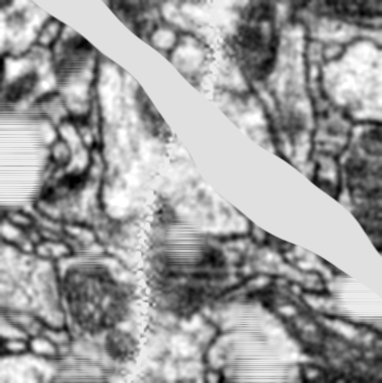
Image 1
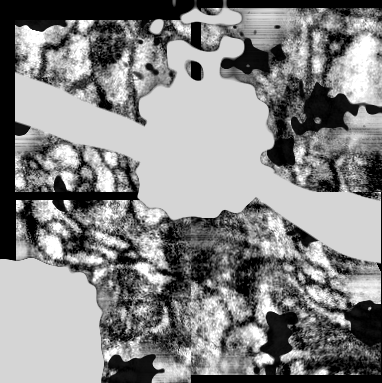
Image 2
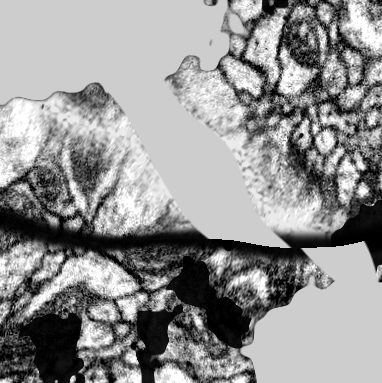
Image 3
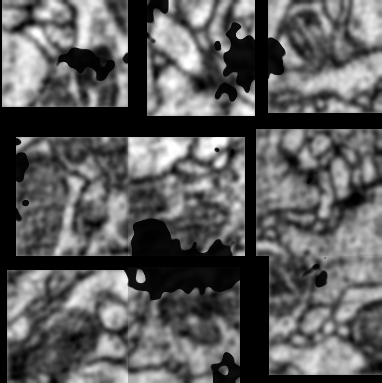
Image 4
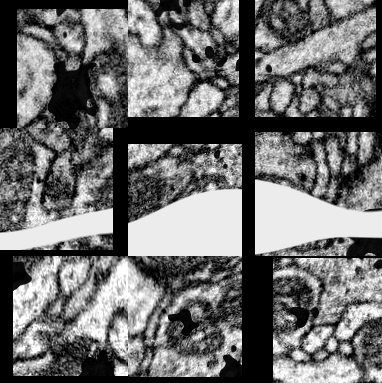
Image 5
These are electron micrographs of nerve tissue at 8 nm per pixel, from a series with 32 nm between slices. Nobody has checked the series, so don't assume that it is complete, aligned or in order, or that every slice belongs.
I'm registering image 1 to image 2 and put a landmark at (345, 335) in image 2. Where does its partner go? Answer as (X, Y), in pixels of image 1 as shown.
(344, 345)

